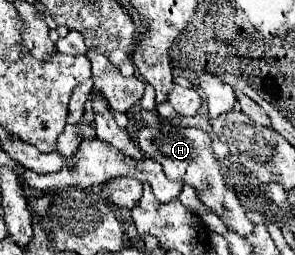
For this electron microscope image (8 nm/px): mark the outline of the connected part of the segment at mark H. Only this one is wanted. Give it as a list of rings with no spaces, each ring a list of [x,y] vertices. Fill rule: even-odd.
[[[171,125],[143,127],[139,131],[139,147],[143,149],[143,153],[149,159],[155,159],[163,165],[163,171],[165,171],[167,179],[183,181],[183,183],[189,183],[191,187],[195,187],[199,201],[207,209],[215,211],[229,231],[233,231],[241,237],[249,237],[253,233],[255,225],[247,219],[245,209],[243,209],[237,193],[225,183],[219,161],[217,161],[217,155],[211,149],[211,137],[205,131],[193,129],[193,127],[175,129]]]

